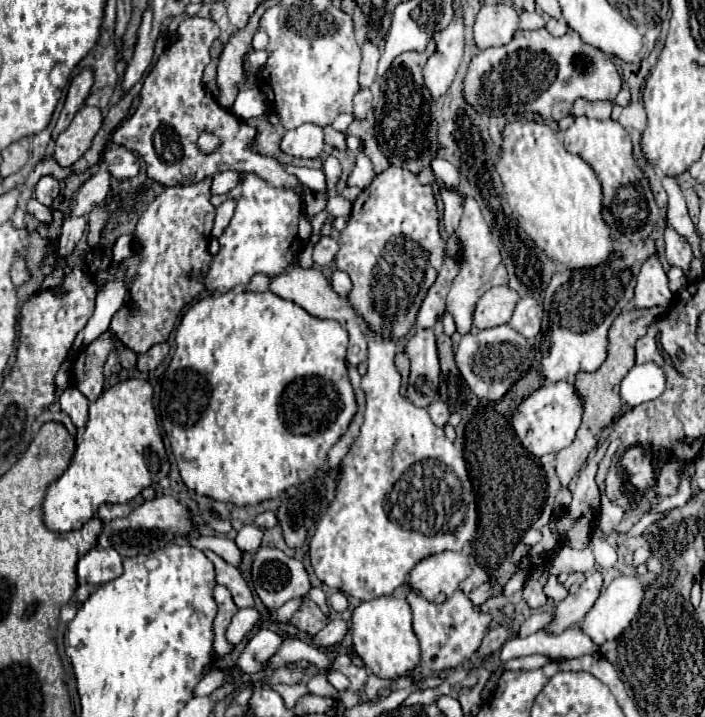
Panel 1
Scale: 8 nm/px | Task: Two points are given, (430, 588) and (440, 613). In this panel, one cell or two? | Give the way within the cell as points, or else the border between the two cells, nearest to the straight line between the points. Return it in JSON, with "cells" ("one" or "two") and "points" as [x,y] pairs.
{"cells":"two","points":[[406,583],[413,590],[427,598],[428,601],[435,604],[446,602],[447,598],[450,598],[458,589]]}

